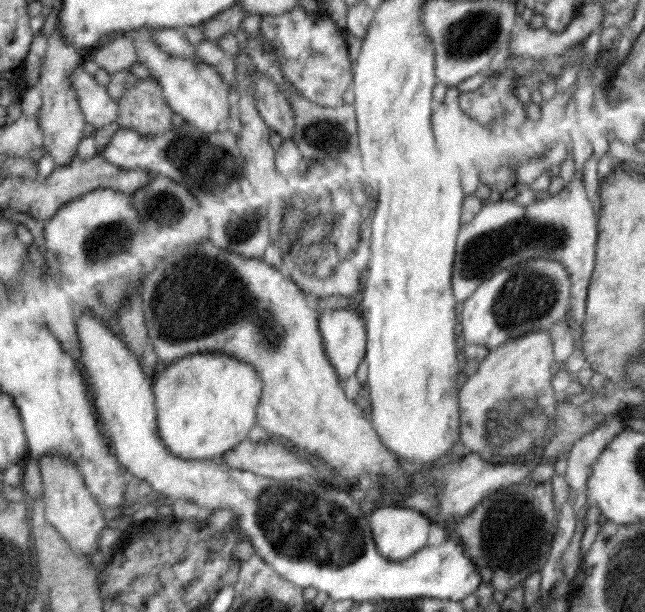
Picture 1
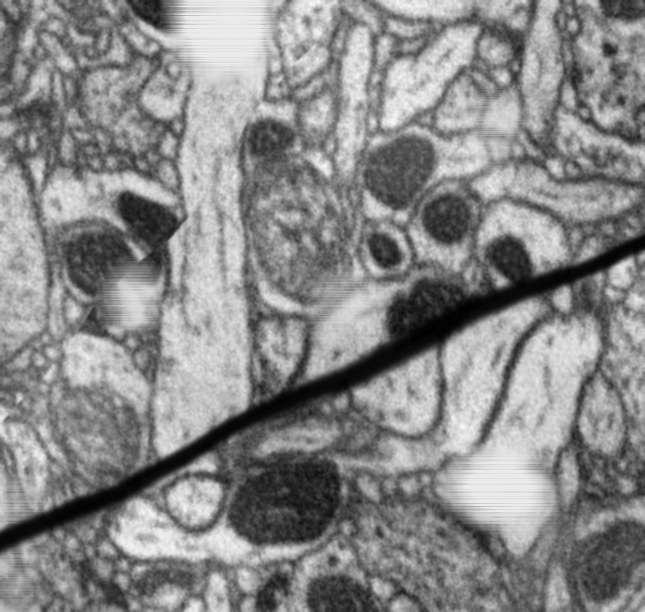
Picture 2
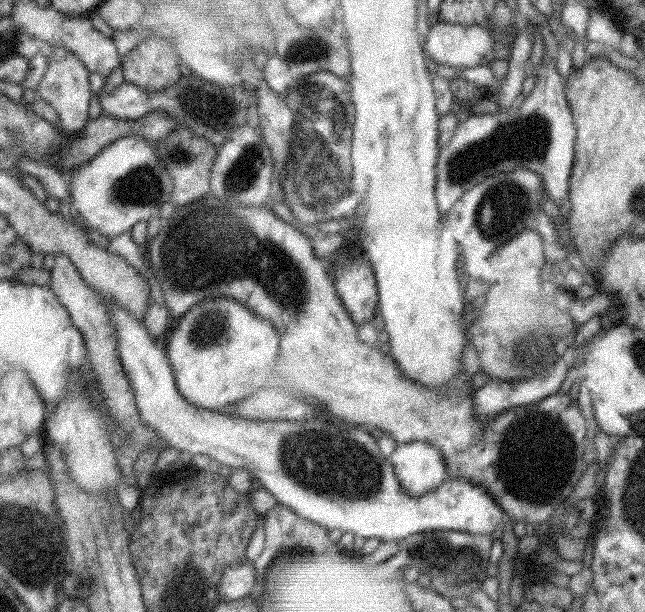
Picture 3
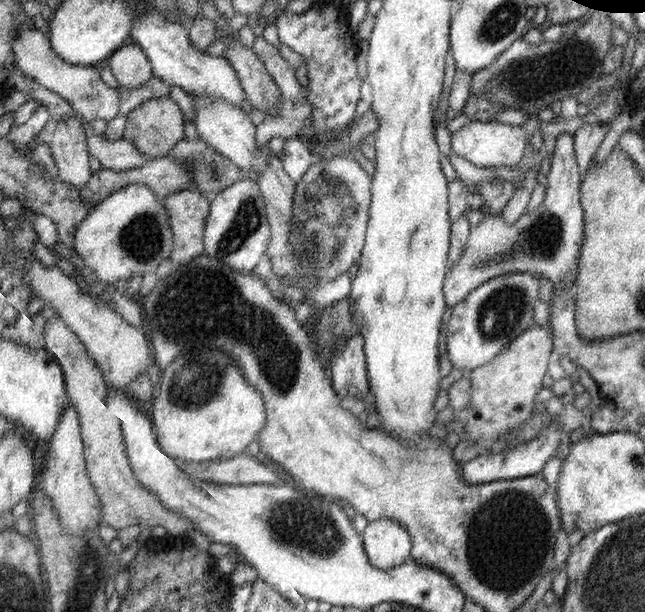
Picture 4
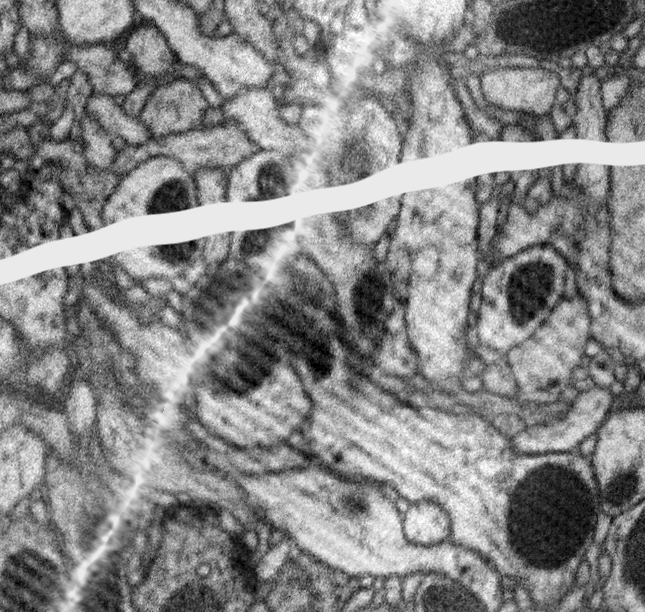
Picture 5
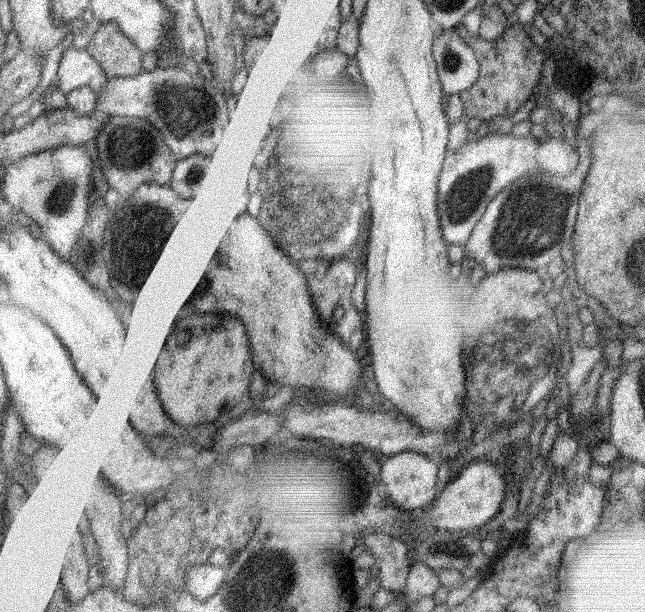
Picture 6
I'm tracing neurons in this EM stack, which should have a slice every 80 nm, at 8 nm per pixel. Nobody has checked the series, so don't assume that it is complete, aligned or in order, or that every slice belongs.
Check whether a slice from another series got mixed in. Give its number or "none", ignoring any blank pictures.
none

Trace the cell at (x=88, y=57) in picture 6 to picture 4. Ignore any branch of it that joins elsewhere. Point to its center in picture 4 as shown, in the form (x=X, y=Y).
(x=81, y=86)

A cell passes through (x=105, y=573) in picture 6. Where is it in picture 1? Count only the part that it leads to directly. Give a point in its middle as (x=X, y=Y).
(x=68, y=504)

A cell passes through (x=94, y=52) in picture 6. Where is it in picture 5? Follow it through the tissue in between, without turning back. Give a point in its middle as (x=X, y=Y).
(x=177, y=108)

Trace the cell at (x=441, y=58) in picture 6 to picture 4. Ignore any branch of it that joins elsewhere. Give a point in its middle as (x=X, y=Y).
(x=485, y=143)

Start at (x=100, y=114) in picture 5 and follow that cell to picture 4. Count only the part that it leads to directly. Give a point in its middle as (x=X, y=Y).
(x=121, y=155)

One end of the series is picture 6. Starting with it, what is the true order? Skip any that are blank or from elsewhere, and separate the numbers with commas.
6, 2, 1, 3, 4, 5

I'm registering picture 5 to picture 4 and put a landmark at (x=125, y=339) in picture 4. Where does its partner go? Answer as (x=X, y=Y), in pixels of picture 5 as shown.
(x=154, y=336)

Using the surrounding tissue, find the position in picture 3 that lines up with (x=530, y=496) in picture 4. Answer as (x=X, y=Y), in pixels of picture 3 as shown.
(x=556, y=412)

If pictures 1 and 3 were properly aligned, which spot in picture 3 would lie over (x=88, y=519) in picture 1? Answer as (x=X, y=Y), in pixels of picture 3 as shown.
(x=110, y=478)

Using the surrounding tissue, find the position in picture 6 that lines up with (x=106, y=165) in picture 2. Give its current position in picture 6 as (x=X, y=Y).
(x=513, y=130)

